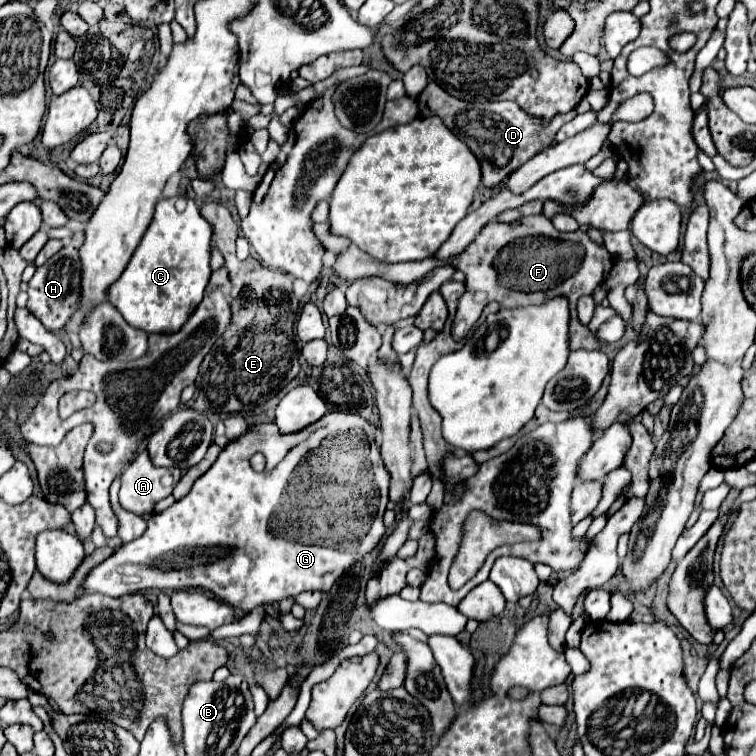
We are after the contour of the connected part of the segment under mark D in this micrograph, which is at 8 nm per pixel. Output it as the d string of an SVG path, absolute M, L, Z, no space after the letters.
M430 82L422 90L416 102L420 116L440 116L442 122L476 154L482 164L482 186L496 186L498 182L508 178L526 160L548 148L554 140L554 134L576 116L576 110L570 110L566 114L556 114L550 122L544 122L542 118L528 116L518 108L516 102L486 102L470 106L470 102L450 96L434 82Z

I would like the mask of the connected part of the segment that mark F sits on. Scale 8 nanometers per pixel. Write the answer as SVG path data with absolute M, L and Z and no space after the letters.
M526 216L516 222L488 222L480 236L464 250L464 256L448 260L466 274L466 291L458 301L456 320L452 324L452 338L464 340L470 328L480 318L484 306L492 300L504 308L518 308L528 304L542 304L552 296L568 296L572 316L572 350L600 350L600 344L578 320L576 302L580 296L592 294L612 272L614 256L596 244L586 232L558 232L546 216Z

